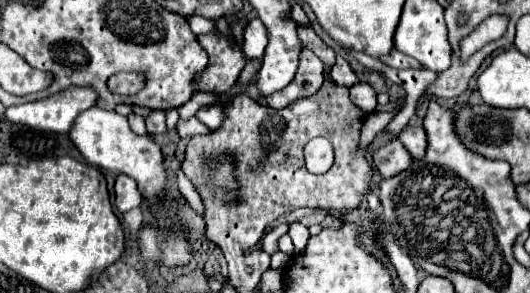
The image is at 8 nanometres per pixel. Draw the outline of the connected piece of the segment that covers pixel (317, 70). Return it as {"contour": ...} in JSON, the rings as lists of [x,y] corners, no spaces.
{"contour":[[[302,50],[300,52],[300,64],[298,64],[298,70],[296,70],[296,76],[294,80],[282,90],[282,92],[276,92],[268,98],[268,104],[276,110],[300,100],[300,98],[306,98],[306,96],[312,96],[324,82],[324,64],[320,62],[320,58],[310,52],[310,50]]]}

